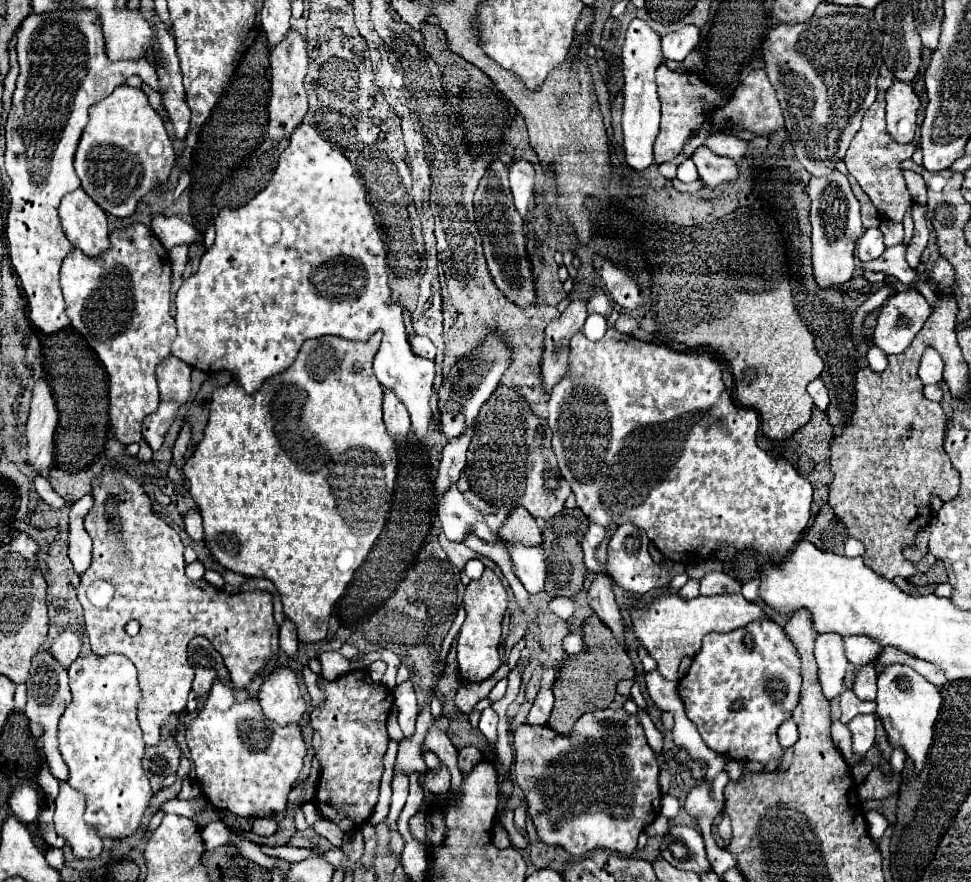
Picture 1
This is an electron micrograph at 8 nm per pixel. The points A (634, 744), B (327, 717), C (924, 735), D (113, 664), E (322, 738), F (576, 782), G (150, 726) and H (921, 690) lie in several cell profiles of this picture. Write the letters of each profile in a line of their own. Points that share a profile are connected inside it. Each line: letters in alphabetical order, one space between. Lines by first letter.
A F
B E
C H
D
G

